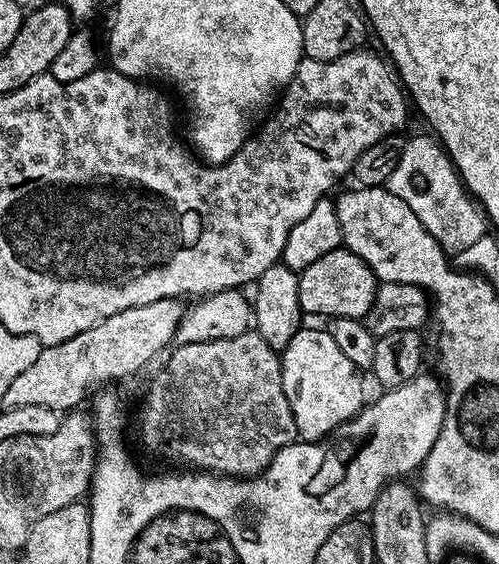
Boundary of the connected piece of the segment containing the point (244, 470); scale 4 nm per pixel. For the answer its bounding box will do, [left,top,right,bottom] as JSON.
[137,331,298,477]

